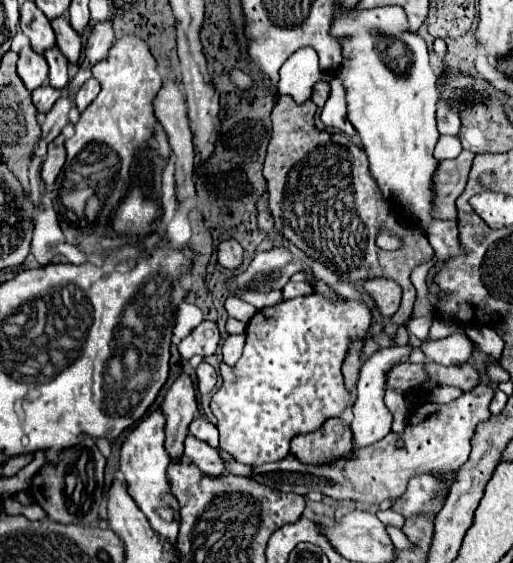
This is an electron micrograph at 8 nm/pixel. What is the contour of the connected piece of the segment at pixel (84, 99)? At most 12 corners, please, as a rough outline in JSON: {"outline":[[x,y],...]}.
{"outline":[[95,78],[77,90],[75,106],[79,112],[97,98],[101,86]]}

